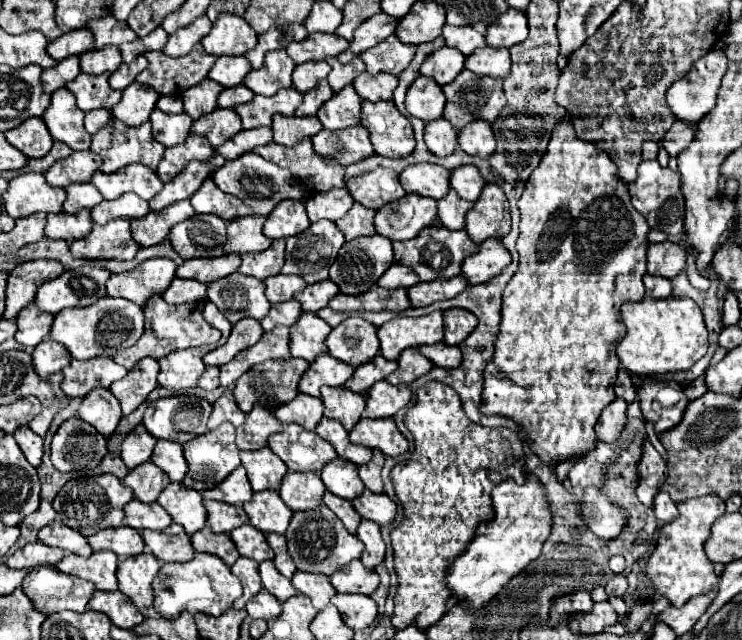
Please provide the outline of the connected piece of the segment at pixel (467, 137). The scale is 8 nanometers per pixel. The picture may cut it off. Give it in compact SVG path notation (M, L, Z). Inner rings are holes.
M476 120L476 124L466 124L466 128L460 130L458 142L466 154L478 156L478 158L490 156L496 148L492 126L480 120Z

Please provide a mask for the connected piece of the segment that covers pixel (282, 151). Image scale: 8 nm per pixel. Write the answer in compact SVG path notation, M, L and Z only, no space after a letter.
M302 140L302 144L290 148L270 142L254 148L254 152L280 168L288 168L314 192L326 192L334 186L344 186L344 168L338 168L338 164L322 164L322 160L314 156L310 140Z

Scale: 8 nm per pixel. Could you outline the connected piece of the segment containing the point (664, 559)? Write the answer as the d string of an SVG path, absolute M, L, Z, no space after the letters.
M708 494L680 502L678 510L680 516L674 522L660 528L656 550L652 552L646 568L646 574L652 580L648 588L654 588L656 594L666 596L674 606L682 606L686 600L698 594L706 594L718 584L718 576L714 574L712 562L704 552L704 544L710 538L712 524L722 514L726 514L726 502L716 494Z

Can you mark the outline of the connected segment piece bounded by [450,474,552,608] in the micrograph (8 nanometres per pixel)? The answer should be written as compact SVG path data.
M524 474L524 484L516 484L512 478L500 482L492 490L494 520L482 522L470 542L470 548L450 568L450 588L460 600L468 600L470 608L482 608L488 604L512 576L522 572L532 560L540 556L542 544L552 530L552 512L546 486L534 474Z

